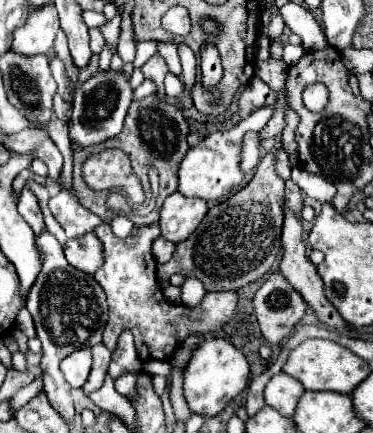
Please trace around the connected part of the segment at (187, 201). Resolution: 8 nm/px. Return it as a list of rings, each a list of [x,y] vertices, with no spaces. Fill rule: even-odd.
[[[173,192],[161,206],[161,234],[171,242],[183,242],[201,224],[207,214],[207,200],[187,198]]]

